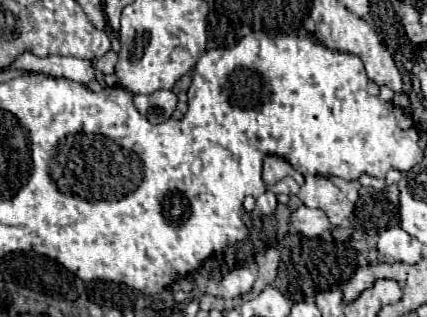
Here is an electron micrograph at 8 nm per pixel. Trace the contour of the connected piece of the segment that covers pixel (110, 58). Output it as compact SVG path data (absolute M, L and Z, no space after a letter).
M107 52L103 58L95 60L95 68L103 74L113 74L115 72L115 62L117 62L117 54L115 52Z

